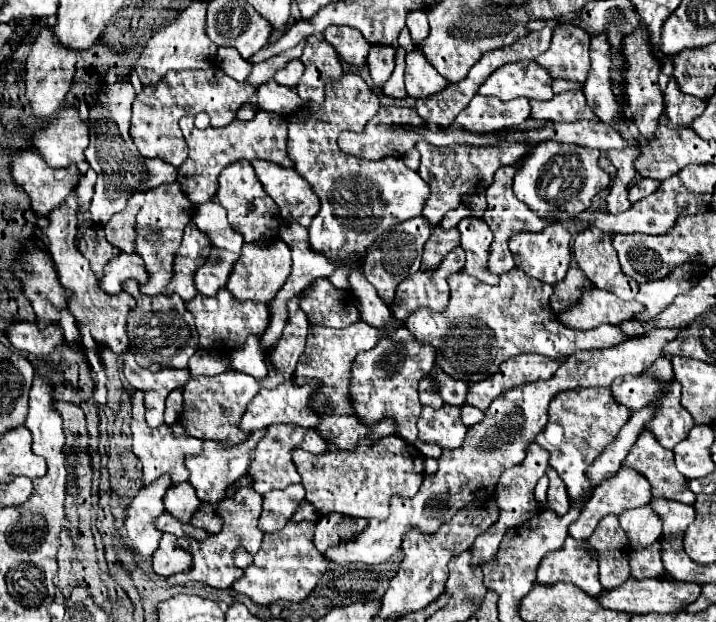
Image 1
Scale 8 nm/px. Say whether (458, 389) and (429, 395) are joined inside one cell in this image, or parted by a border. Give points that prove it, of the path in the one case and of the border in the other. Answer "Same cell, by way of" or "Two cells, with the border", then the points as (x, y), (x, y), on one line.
Two cells, with the border (430, 374), (433, 380), (439, 386), (438, 390), (445, 404)

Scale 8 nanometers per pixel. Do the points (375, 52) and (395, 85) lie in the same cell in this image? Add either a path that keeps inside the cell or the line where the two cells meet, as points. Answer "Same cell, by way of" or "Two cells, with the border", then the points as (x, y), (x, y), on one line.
Two cells, with the border (382, 88), (384, 86), (384, 83), (386, 83), (386, 81), (390, 79), (392, 73), (394, 72), (394, 69), (396, 68), (396, 47)

